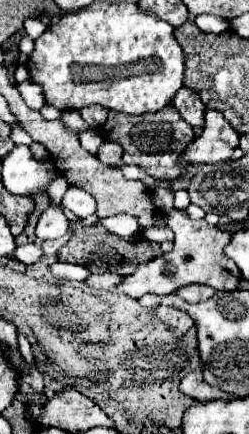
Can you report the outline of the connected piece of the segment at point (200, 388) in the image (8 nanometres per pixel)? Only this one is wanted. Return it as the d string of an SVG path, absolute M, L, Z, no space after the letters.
M199 369L191 371L189 375L185 375L181 379L181 383L179 383L179 389L185 395L197 399L197 401L211 401L211 399L217 399L217 397L219 399L231 399L231 395L221 393L217 387L209 387L207 383L203 383L203 375L201 375Z

